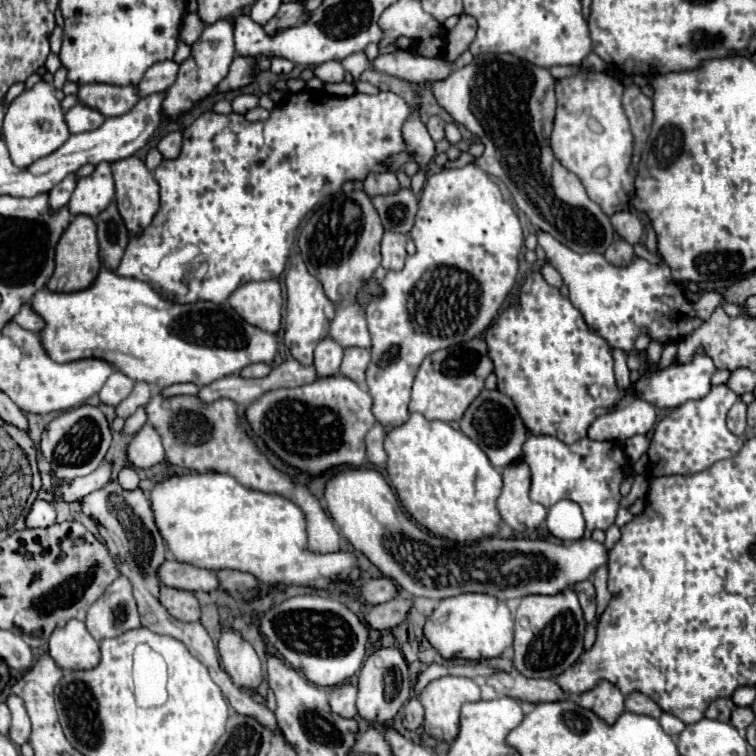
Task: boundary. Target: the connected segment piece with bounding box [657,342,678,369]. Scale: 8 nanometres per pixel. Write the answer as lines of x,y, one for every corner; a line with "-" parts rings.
672,342
664,347
660,361
657,365
659,369
667,368
673,362
677,354
677,349
677,342

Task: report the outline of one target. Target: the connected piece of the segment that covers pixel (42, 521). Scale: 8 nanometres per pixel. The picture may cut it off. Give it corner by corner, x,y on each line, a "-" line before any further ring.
36,500
30,514
26,516
28,528
52,526
54,522
56,522
56,508
54,508
54,502
48,502
48,500

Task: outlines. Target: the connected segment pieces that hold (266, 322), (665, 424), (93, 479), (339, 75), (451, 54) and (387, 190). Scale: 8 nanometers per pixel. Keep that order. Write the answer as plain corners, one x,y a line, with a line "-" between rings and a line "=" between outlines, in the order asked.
276,280
242,284
236,292
232,292
232,296
228,298
228,304
244,320
248,320
248,324
256,328
264,328
266,332
272,332
272,334
280,330
282,292
=
714,386
706,398
686,402
670,410
656,426
650,440
650,472
654,476
666,474
696,474
710,468
714,462
732,458
744,446
744,440
732,434
726,426
726,414
738,396
728,386
=
102,462
100,468
96,468
96,472
88,474
84,478
76,478
66,486
54,486
52,490
56,490
56,494
62,502
78,502
86,494
102,488
110,480
110,474
112,474
112,462
=
328,60
324,64
318,64
314,68
314,74
322,80
322,82
344,82
344,74
346,70
342,68
342,64
338,60
=
462,14
456,28
448,32
448,62
454,62
462,52
470,48
472,40
476,38
476,30
478,30
476,18
=
386,170
386,172
370,172
364,182
362,182
362,190
368,196
378,196
378,194
392,194
400,188
396,174

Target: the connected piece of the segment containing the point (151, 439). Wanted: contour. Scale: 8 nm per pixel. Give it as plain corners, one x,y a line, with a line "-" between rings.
144,424
142,430
130,442
128,460
132,462
134,468
150,468
164,460
162,440
150,424

